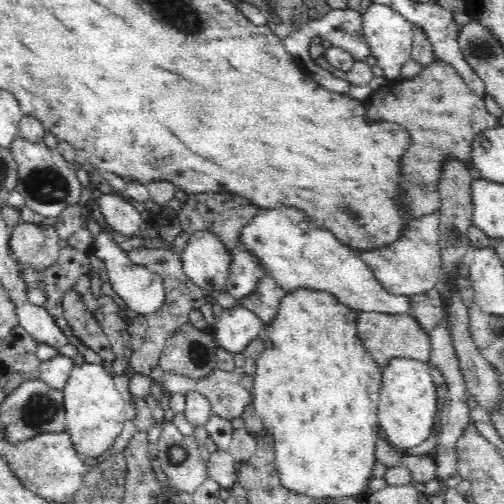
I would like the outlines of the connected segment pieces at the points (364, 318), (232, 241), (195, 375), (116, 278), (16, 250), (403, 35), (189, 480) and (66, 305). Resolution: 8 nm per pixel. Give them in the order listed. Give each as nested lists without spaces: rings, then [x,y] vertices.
[[[359,311],[357,331],[366,350],[382,368],[388,366],[393,358],[412,358],[429,362],[432,345],[431,338],[412,314],[386,314],[374,311]]]
[[[206,192],[200,194],[189,194],[188,200],[183,202],[182,210],[178,213],[183,230],[191,235],[198,230],[210,229],[217,234],[226,248],[231,252],[239,249],[239,234],[242,226],[246,226],[255,215],[263,212],[263,209],[250,202],[248,198],[234,193]]]
[[[188,320],[166,336],[159,366],[164,373],[174,372],[198,381],[217,370],[218,348],[214,336],[194,328]]]
[[[102,228],[93,236],[90,250],[106,265],[106,278],[112,290],[124,300],[126,308],[135,310],[139,314],[150,314],[158,310],[164,302],[165,292],[162,277],[130,260],[128,251],[122,250],[120,244],[112,240],[112,234]]]
[[[22,220],[11,229],[9,248],[19,262],[42,271],[58,260],[62,250],[58,243],[61,238],[54,226],[46,228],[41,223]]]
[[[372,3],[363,13],[363,32],[377,65],[388,80],[401,78],[402,67],[411,59],[413,24],[389,6]]]
[[[164,420],[157,458],[176,489],[193,494],[209,477],[207,462],[202,459],[200,449],[194,436],[182,435],[173,422]]]
[[[72,286],[63,298],[63,315],[73,328],[74,334],[107,361],[112,360],[113,353],[110,342],[104,334],[101,324],[93,314],[86,312],[82,294]]]

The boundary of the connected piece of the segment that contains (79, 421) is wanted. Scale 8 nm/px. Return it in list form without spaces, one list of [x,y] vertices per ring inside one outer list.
[[[86,362],[76,366],[63,389],[67,432],[76,451],[92,458],[102,459],[108,455],[112,445],[122,432],[125,413],[120,392],[114,386],[101,364]]]

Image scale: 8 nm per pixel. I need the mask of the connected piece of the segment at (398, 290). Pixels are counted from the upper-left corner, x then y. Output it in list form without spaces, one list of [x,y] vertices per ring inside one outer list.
[[[439,212],[416,217],[410,220],[401,240],[385,246],[384,249],[361,251],[361,257],[370,267],[378,282],[390,294],[410,297],[413,294],[424,294],[433,289],[440,280],[441,248],[439,247]]]

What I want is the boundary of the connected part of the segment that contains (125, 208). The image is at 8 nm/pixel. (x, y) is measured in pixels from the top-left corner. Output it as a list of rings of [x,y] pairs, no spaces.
[[[114,192],[100,195],[98,204],[105,222],[112,230],[126,237],[134,237],[140,233],[143,218],[136,203]]]

